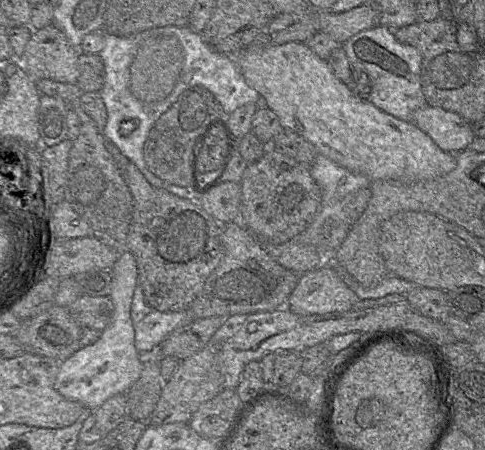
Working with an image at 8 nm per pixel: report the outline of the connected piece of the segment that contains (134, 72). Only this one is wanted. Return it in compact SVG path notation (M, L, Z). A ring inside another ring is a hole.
M189 26L153 28L132 37L104 34L104 40L105 46L99 53L105 68L105 80L99 92L107 111L107 122L102 130L103 136L108 143L116 146L126 158L137 166L152 186L165 189L178 197L193 198L188 187L170 184L154 175L147 168L143 158L143 146L155 122L171 107L185 89L192 86L206 87L220 103L226 117L245 104L255 104L259 93L246 83L233 55L214 51L205 42L202 34ZM124 120L133 120L137 123L136 129L127 136L120 133L120 124Z

